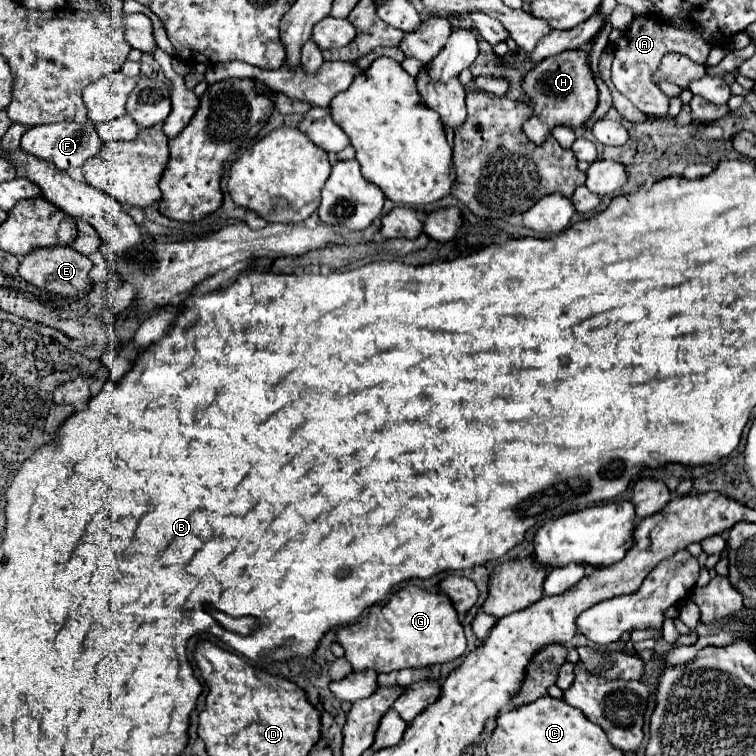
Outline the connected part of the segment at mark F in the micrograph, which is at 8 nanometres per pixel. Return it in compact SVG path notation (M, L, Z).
M50 123L50 125L38 125L38 127L30 127L24 135L22 135L22 143L20 143L20 151L26 155L34 155L38 159L50 161L56 165L56 169L66 171L70 167L82 167L90 157L94 157L100 151L102 139L96 133L94 123Z

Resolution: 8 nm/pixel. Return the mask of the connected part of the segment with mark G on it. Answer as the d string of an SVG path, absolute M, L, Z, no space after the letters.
M406 585L394 595L390 595L388 603L372 609L358 623L346 625L336 631L336 641L344 649L344 659L352 665L352 671L342 681L332 681L330 691L340 701L358 701L370 697L376 689L376 673L390 673L410 667L428 667L434 663L448 663L458 659L466 651L464 629L458 621L456 609L450 599L442 593L428 593L422 587Z

